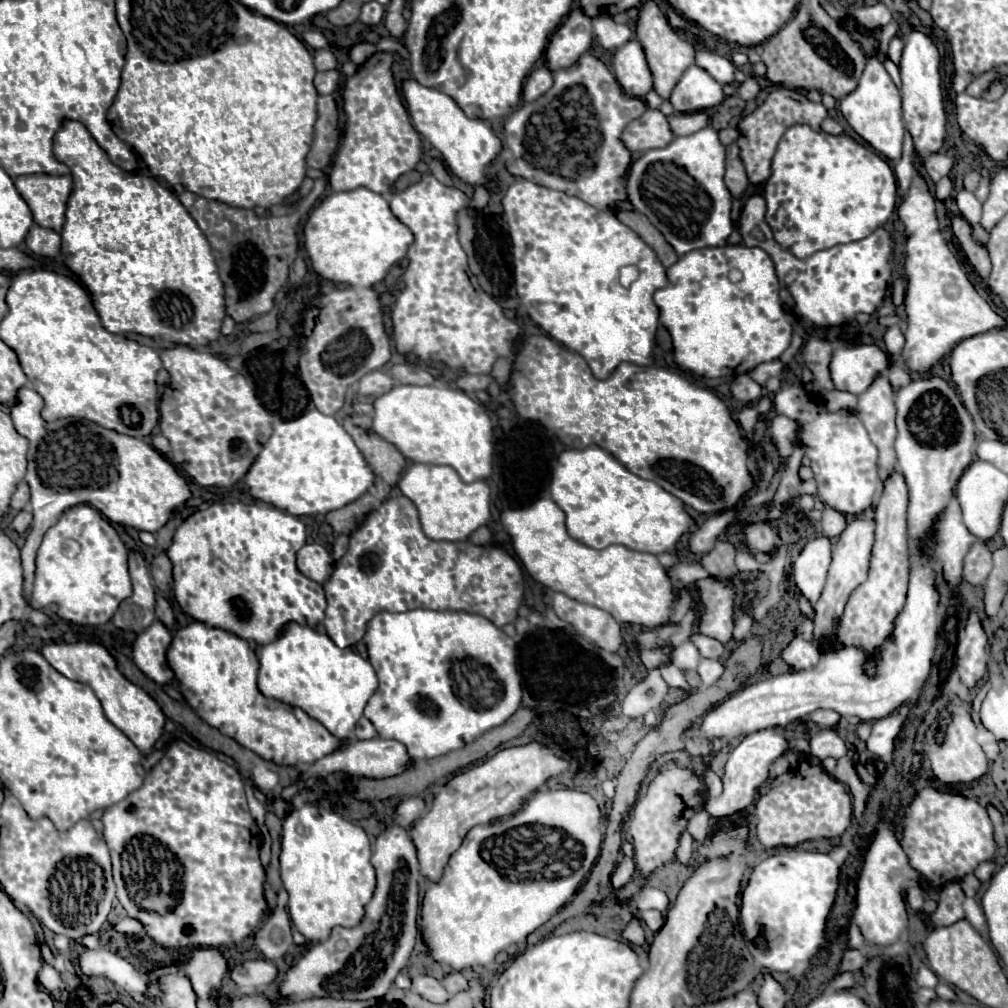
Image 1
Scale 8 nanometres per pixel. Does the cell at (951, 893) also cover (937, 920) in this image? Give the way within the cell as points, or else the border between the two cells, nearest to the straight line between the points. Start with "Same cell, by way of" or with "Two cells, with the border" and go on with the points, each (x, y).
Same cell, by way of (942, 905)

